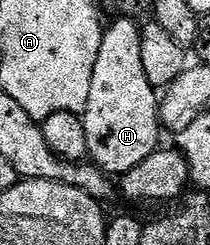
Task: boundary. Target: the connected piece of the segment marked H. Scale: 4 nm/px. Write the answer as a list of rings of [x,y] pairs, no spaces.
[[[117,18],[105,25],[100,42],[100,54],[96,54],[96,66],[92,70],[92,86],[88,90],[88,106],[81,113],[84,134],[88,138],[88,156],[107,174],[121,174],[140,166],[148,154],[158,151],[160,141],[160,96],[148,82],[140,59],[142,30],[134,18]]]

